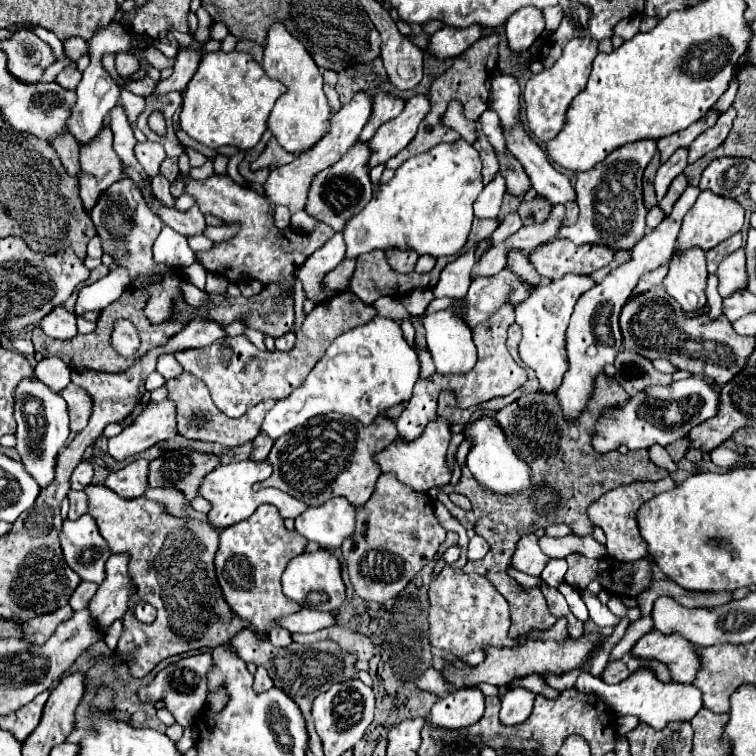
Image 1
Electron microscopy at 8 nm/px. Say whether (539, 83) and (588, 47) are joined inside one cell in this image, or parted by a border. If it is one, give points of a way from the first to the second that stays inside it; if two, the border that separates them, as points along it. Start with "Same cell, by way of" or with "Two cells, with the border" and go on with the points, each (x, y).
Same cell, by way of (560, 67)

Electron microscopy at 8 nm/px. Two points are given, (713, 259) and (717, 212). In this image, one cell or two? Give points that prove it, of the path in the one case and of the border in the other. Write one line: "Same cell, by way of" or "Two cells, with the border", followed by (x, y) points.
Two cells, with the border (706, 253), (715, 248), (720, 242), (741, 232)

